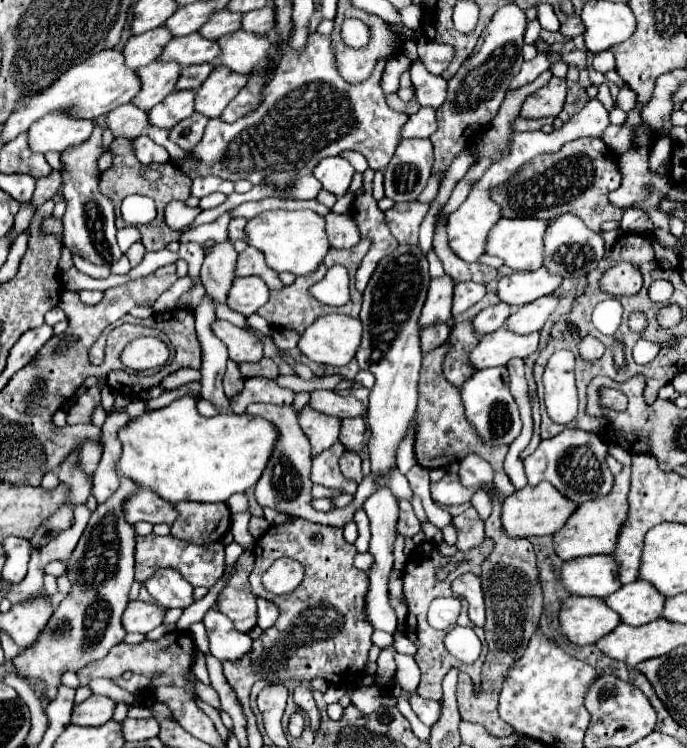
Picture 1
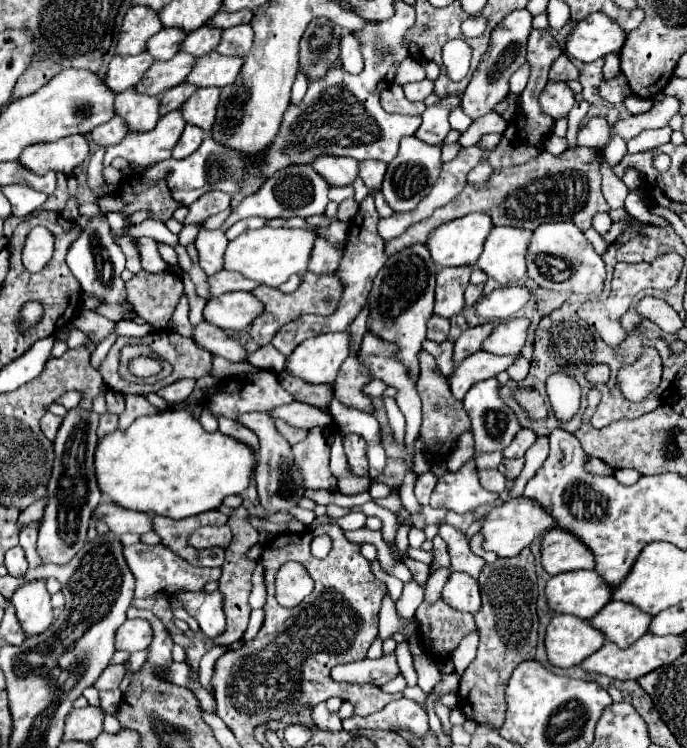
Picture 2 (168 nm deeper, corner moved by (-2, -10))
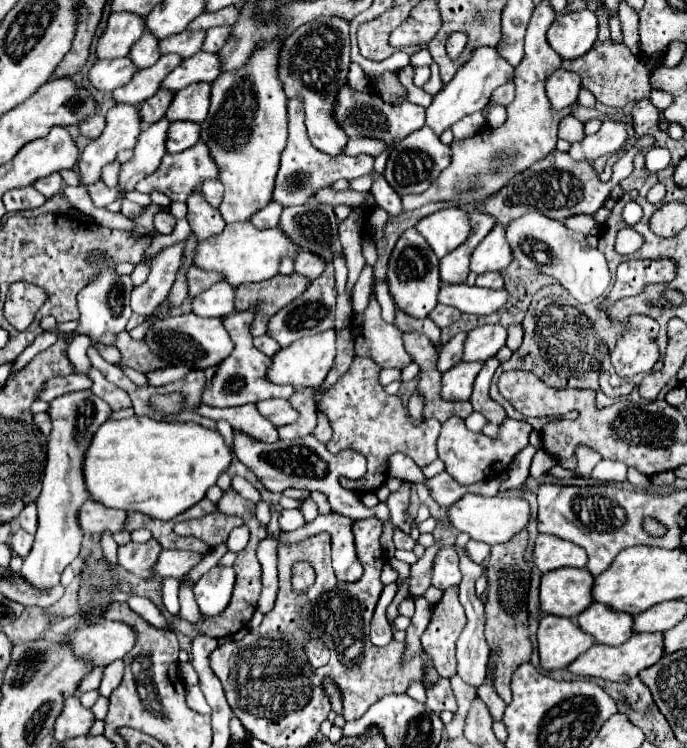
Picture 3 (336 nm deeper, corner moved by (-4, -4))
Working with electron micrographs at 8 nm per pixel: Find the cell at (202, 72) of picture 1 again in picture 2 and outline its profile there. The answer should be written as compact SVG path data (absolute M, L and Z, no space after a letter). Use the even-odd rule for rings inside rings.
M184 82L184 84L178 84L178 86L170 88L168 92L164 92L162 98L160 98L160 116L168 114L168 112L172 112L176 108L180 108L192 96L194 90L196 90L196 86Z

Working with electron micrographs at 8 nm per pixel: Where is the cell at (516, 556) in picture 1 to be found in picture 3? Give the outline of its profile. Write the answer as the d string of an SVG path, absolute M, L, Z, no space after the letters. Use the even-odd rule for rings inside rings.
M518 532L510 544L496 544L492 546L490 560L486 564L488 588L486 588L486 642L490 646L490 664L496 662L492 672L492 686L498 696L510 704L510 676L522 664L528 662L532 656L532 642L530 642L530 628L528 628L528 586L530 586L530 564L526 562L526 542L528 532Z

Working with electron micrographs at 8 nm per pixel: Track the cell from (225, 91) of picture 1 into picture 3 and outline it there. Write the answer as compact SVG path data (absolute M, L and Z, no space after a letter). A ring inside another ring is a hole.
M198 82L178 90L166 112L166 118L170 118L170 122L190 120L202 124L210 108L210 88L212 86L208 82Z

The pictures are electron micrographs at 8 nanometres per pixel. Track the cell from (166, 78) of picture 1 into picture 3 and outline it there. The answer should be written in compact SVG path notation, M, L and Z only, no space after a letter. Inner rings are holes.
M114 104L106 114L106 122L102 136L92 140L80 154L78 168L84 186L96 182L102 166L114 162L120 150L134 148L142 132L142 116L132 104Z

